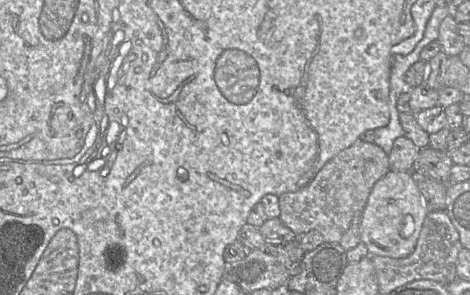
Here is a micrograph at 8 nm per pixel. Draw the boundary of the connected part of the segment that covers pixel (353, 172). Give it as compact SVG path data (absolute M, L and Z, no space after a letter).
M358 139L329 160L308 186L299 191L287 192L278 196L279 219L297 236L302 236L311 230L317 230L322 234L325 242L340 243L342 236L352 223L358 221L361 224L361 215L373 186L389 171L389 157L383 149L374 142L368 143Z

